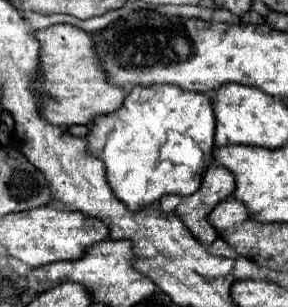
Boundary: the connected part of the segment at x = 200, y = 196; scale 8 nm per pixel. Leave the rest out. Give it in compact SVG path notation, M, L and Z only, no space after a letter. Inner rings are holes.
M211 163L211 167L205 171L201 187L193 195L183 197L175 213L187 225L187 229L195 235L195 239L211 243L219 237L219 233L209 223L209 213L213 211L217 203L231 197L233 191L235 191L233 173L227 167Z

